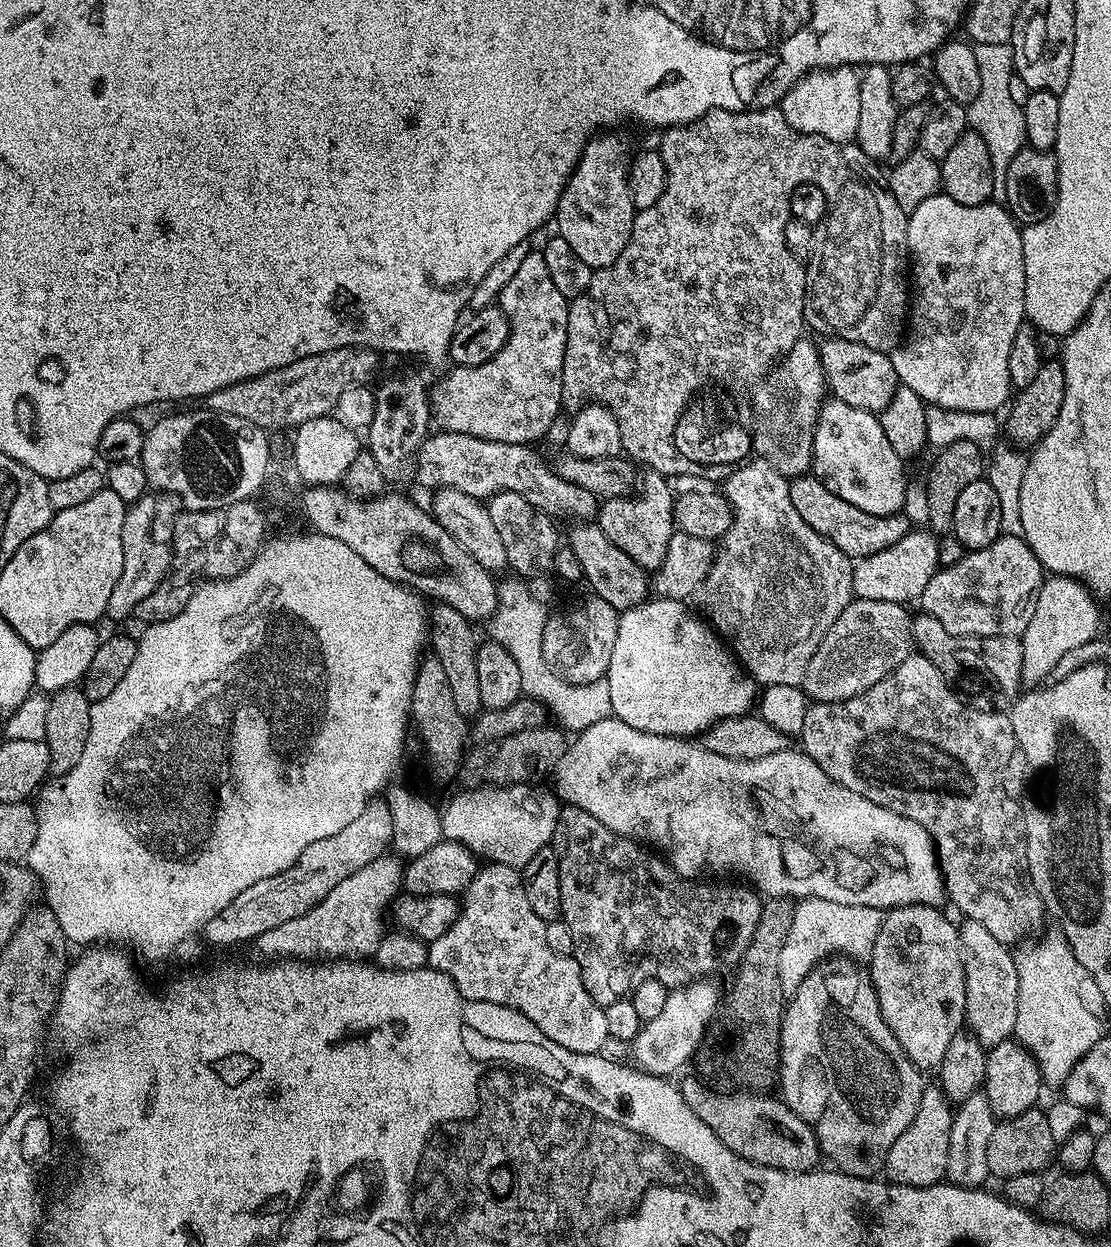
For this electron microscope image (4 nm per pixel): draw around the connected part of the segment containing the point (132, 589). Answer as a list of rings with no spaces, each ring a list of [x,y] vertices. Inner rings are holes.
[[[130,514],[122,522],[122,574],[114,590],[110,593],[110,602],[106,613],[107,619],[124,620],[135,613],[142,598],[150,598],[159,584],[168,577],[174,567],[172,545],[167,539],[156,536],[152,529],[152,520],[148,516]]]

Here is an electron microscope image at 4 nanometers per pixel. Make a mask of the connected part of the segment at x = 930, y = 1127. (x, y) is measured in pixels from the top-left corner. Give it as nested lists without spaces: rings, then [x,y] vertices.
[[[921,1106],[918,1114],[914,1114],[914,1122],[902,1130],[902,1135],[890,1146],[890,1154],[886,1154],[886,1162],[882,1173],[889,1184],[925,1188],[941,1183],[945,1179],[946,1157],[950,1155],[950,1126],[953,1109],[928,1108]]]

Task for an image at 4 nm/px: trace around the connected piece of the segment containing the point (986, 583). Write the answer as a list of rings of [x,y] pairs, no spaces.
[[[1001,534],[985,548],[965,551],[960,561],[941,567],[924,582],[918,604],[950,634],[1019,638],[1036,609],[1036,599],[1046,579],[1046,569],[1030,550],[1023,535]]]

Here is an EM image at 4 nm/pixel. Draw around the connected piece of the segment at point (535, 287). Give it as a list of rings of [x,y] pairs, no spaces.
[[[532,250],[522,261],[512,280],[501,291],[498,305],[509,321],[509,337],[503,348],[482,365],[476,365],[476,376],[556,376],[562,372],[568,337],[568,300],[558,291],[546,265],[543,251]]]

